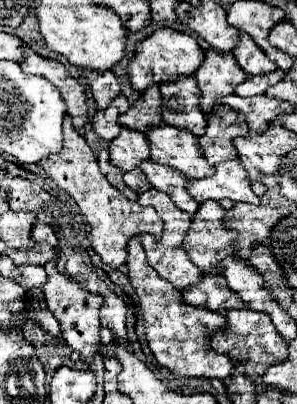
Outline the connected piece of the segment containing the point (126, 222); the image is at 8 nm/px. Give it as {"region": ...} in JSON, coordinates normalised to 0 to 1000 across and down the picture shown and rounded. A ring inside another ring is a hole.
{"region":[[[215,287],[215,356],[209,376],[162,386],[155,396],[135,396],[128,411],[209,465],[222,470],[263,505],[269,525],[290,535],[303,554],[303,589],[310,589],[310,614],[330,624],[343,649],[357,649],[377,663],[404,663],[424,653],[424,604],[444,584],[465,584],[478,574],[505,574],[519,584],[545,579],[545,545],[519,525],[519,515],[478,515],[471,505],[431,495],[418,480],[404,480],[337,426],[323,381],[283,347],[283,337],[242,312],[236,287]]]}

